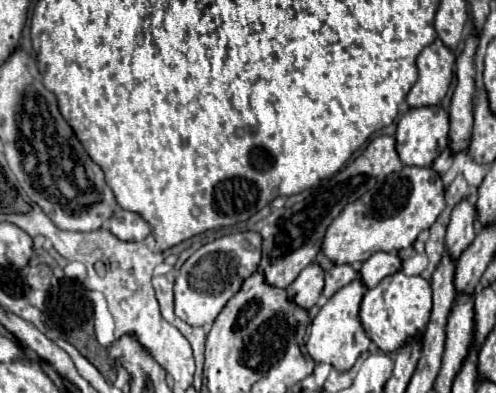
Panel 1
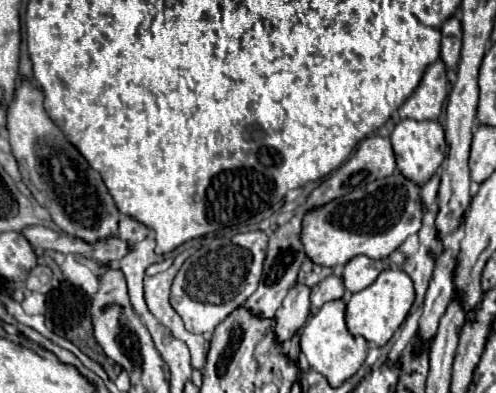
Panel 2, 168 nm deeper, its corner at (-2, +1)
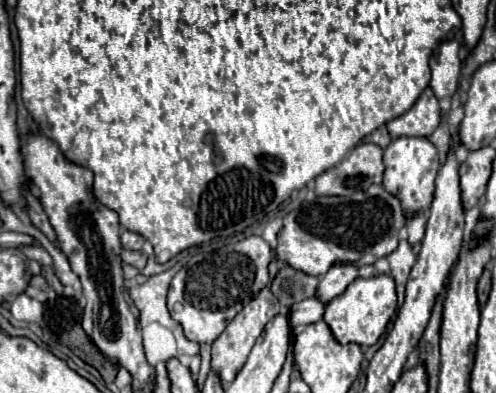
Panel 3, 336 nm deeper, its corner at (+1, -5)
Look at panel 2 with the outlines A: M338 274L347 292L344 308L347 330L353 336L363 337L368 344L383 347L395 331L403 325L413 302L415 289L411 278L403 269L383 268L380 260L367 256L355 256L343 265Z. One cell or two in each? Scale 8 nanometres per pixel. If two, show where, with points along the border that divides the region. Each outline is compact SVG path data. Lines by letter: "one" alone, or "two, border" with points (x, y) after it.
A: two, border (383, 270), (369, 285), (347, 294)

